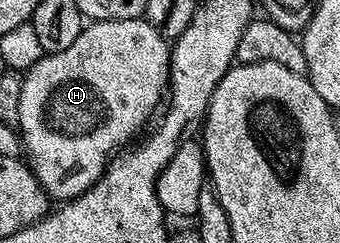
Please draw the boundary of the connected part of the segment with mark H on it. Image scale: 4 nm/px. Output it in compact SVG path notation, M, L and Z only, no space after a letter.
M143 17L138 19L97 19L85 26L84 32L80 34L78 41L74 41L74 45L70 45L70 49L45 53L33 67L23 72L21 79L24 80L20 83L20 96L16 99L16 119L20 122L20 125L18 124L18 134L23 143L23 154L26 156L26 162L38 177L38 181L47 193L49 200L71 201L77 199L79 195L85 195L104 175L104 170L108 168L114 153L119 152L130 141L127 141L127 139L136 134L136 136L139 136L153 122L154 116L157 114L156 106L159 103L161 106L166 99L168 70L171 60L172 52L169 40L160 35L158 29L150 26L147 19Z

